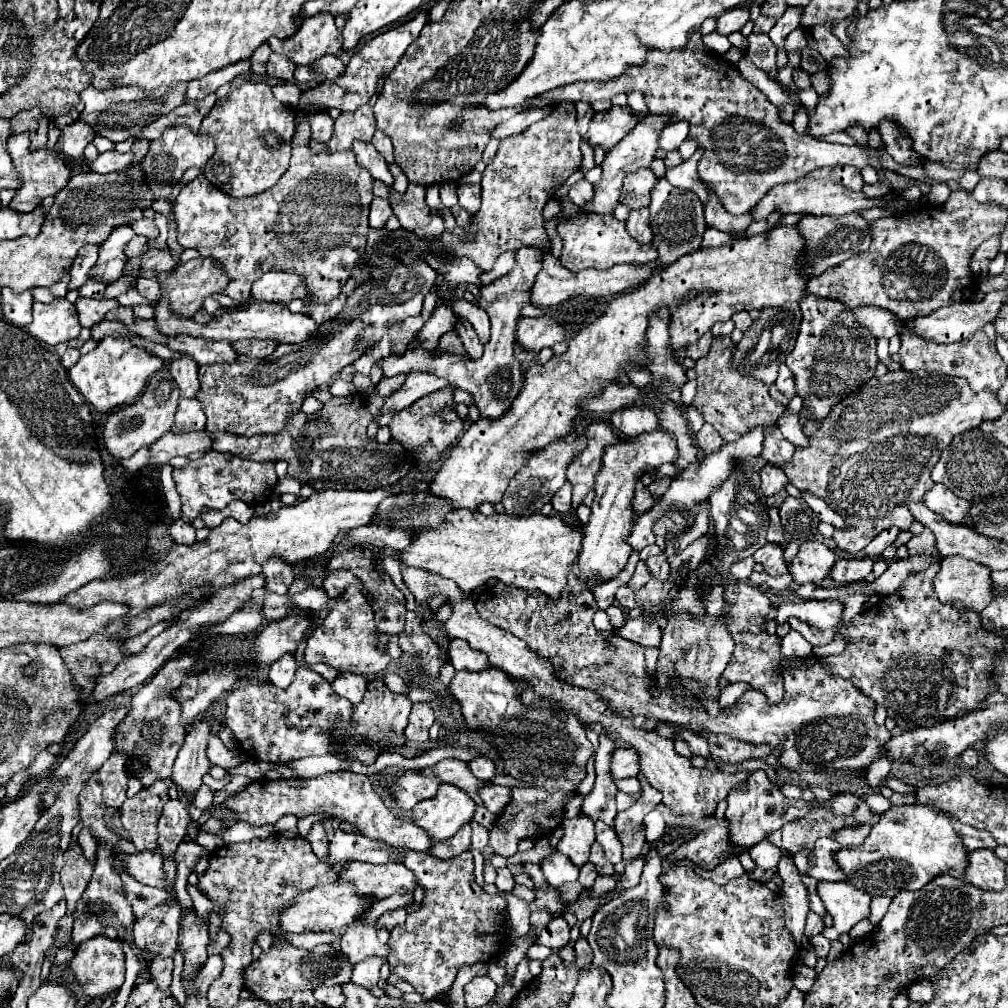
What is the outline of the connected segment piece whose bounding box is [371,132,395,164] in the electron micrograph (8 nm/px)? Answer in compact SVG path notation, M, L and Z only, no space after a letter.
M375 132L371 144L383 154L383 158L387 160L387 164L393 164L393 162L395 162L395 160L393 160L393 144L391 144L391 140L389 140L383 132Z

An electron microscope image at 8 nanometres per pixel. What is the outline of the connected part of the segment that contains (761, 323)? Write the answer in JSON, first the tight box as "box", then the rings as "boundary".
{"box":[733,302,801,384],"boundary":[[[789,302],[779,308],[763,308],[759,318],[749,326],[749,330],[743,334],[743,340],[737,344],[733,358],[735,366],[741,374],[753,376],[765,384],[773,384],[777,380],[777,368],[785,362],[787,354],[795,346],[795,338],[799,334],[801,324],[801,308],[797,302]]]}

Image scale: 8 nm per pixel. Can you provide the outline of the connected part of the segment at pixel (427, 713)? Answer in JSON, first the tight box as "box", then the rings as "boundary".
{"box":[405,702,435,744],"boundary":[[[427,702],[413,704],[409,724],[405,728],[407,740],[415,742],[415,744],[425,744],[429,740],[429,728],[433,726],[433,722],[435,722],[435,716]]]}

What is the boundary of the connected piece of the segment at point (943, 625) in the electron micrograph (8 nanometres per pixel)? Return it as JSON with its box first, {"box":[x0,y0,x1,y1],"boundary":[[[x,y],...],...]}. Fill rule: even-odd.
{"box":[813,564,1007,730],"boundary":[[[939,564],[909,574],[903,584],[893,592],[883,596],[875,606],[859,612],[851,622],[841,628],[841,636],[847,638],[847,646],[837,656],[813,656],[813,662],[825,662],[829,674],[847,678],[855,688],[885,706],[889,718],[897,722],[901,730],[915,730],[923,726],[935,726],[943,718],[951,718],[963,710],[973,710],[979,700],[987,694],[997,692],[997,684],[991,678],[995,654],[1007,646],[1005,638],[987,634],[979,626],[979,614],[967,610],[965,606],[947,606],[935,598],[933,578],[939,572]]]}

